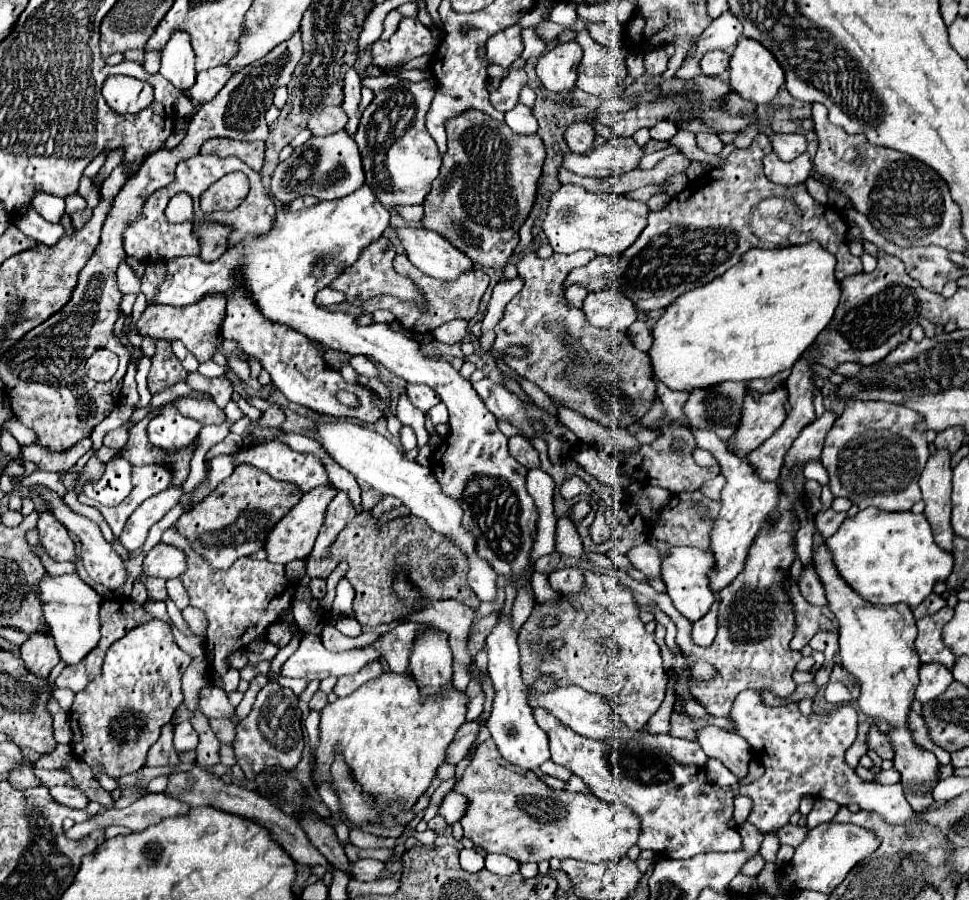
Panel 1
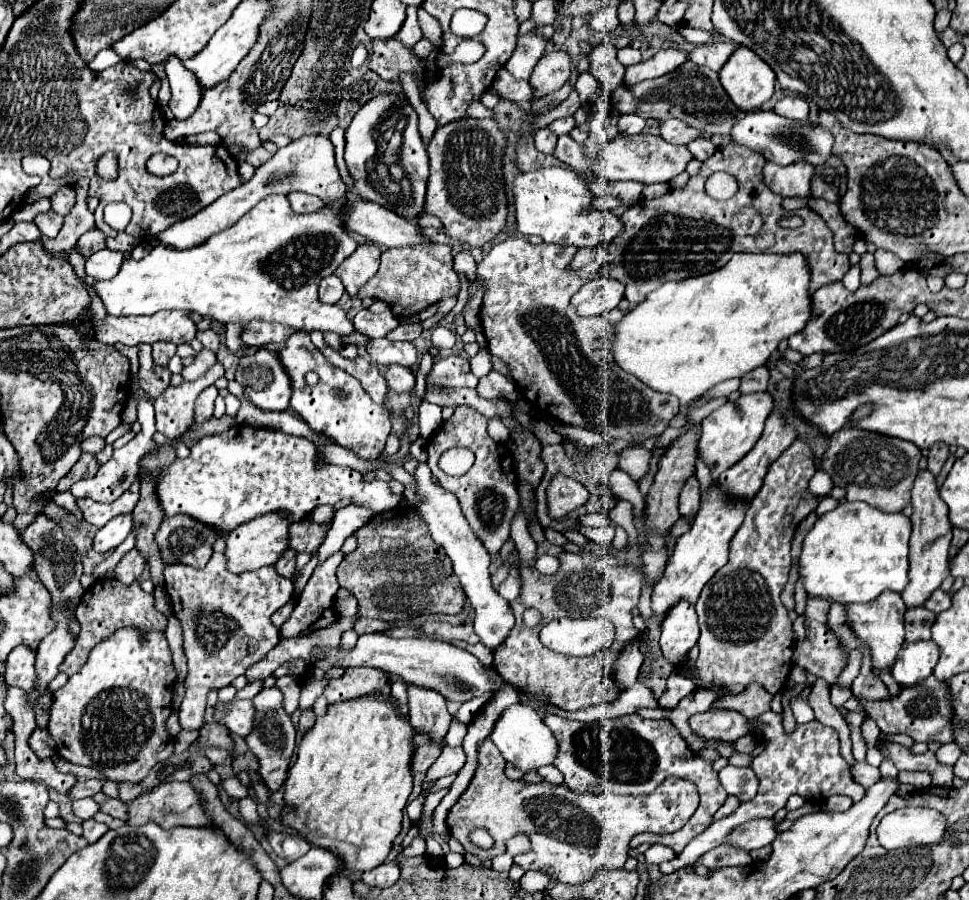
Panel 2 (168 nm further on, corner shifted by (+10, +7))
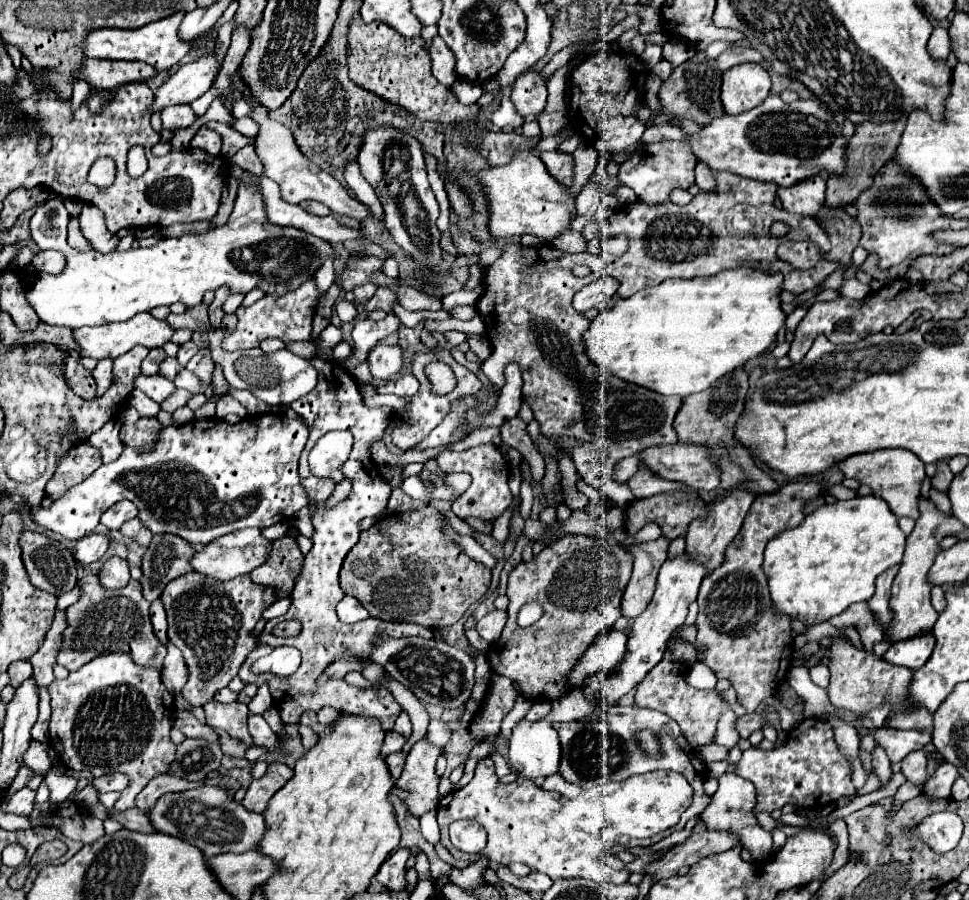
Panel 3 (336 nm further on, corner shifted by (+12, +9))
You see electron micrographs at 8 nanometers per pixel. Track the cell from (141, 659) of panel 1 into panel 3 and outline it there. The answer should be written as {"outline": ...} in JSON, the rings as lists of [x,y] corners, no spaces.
{"outline":[[[125,653],[101,655],[85,663],[79,671],[69,673],[67,679],[55,679],[49,683],[51,695],[51,719],[49,719],[49,739],[51,747],[59,753],[61,761],[73,771],[91,771],[95,777],[107,775],[111,771],[121,771],[129,775],[131,783],[121,793],[121,799],[115,803],[115,811],[127,811],[135,807],[135,797],[155,775],[167,773],[175,759],[175,745],[169,739],[171,715],[175,713],[173,693],[161,683],[161,673],[155,669],[139,667]]]}

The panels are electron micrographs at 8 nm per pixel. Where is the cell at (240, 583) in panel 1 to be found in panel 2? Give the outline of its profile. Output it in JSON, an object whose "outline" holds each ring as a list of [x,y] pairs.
{"outline":[[[213,553],[205,569],[165,565],[165,589],[173,601],[173,613],[183,625],[183,647],[189,661],[185,685],[191,697],[183,699],[179,723],[185,731],[197,731],[205,721],[209,689],[229,685],[279,643],[279,629],[271,625],[271,615],[291,599],[293,583],[275,573],[275,565],[235,575],[227,569],[225,555]]]}

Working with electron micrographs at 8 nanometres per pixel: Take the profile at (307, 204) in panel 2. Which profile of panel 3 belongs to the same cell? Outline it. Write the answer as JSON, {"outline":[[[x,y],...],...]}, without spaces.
{"outline":[[[303,201],[301,207],[303,207],[305,211],[309,211],[309,213],[313,213],[313,215],[319,215],[319,217],[325,217],[325,215],[331,213],[329,207],[325,207],[323,203],[317,203],[317,201]]]}

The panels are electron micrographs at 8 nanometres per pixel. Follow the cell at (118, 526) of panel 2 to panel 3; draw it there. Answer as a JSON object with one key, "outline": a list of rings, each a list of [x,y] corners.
{"outline":[[[91,533],[75,543],[73,557],[77,563],[83,563],[83,565],[95,563],[105,555],[107,547],[109,547],[109,537],[105,533]]]}

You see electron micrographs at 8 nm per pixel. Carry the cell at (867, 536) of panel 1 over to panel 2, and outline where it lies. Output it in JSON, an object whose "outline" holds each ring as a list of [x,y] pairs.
{"outline":[[[843,503],[837,509],[821,515],[805,537],[805,549],[799,555],[799,573],[803,575],[805,591],[813,597],[825,597],[833,603],[869,603],[883,591],[901,593],[909,581],[909,537],[911,521],[903,513],[883,513],[867,503]]]}

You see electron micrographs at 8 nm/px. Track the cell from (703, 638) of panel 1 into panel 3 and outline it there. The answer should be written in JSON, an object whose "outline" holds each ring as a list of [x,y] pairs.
{"outline":[[[697,661],[697,663],[693,663],[693,667],[689,671],[687,683],[693,683],[693,687],[697,687],[697,689],[715,689],[717,677],[705,663]]]}

